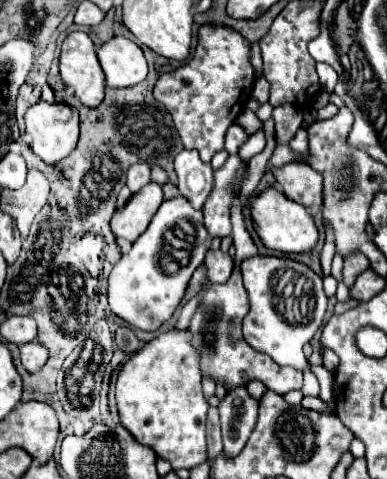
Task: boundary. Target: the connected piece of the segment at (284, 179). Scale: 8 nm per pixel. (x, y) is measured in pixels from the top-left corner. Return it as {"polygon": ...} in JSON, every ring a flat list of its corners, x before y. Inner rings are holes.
{"polygon":[[290,162,282,168,272,168,272,174,290,200,306,208,322,208,322,174,310,164]]}

